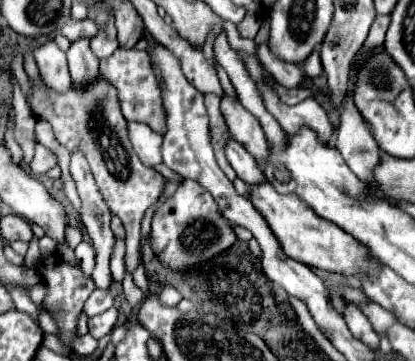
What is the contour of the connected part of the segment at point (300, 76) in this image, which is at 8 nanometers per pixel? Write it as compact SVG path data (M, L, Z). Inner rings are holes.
M267 43L257 45L257 55L259 61L263 63L263 67L283 85L283 87L301 87L305 81L305 73L301 67L293 67L293 63L281 63L281 59L273 59L273 55L269 55L269 47Z

